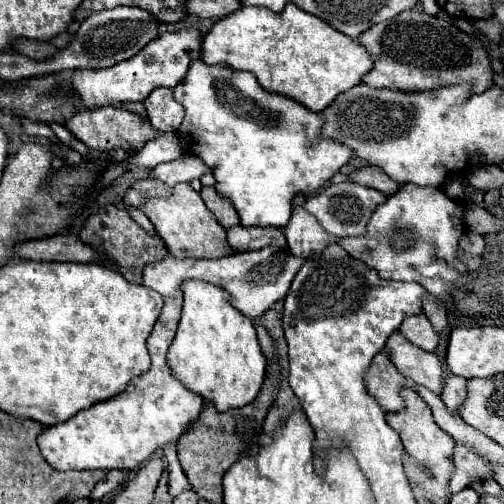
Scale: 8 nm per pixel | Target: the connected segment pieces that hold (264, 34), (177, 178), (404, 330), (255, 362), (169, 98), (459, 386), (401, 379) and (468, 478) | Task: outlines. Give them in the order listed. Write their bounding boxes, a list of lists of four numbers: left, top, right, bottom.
[[201,4,373,112],[149,156,211,186],[399,314,439,352],[167,280,267,410],[145,88,185,132],[441,374,467,414],[367,350,407,412],[451,442,495,494]]

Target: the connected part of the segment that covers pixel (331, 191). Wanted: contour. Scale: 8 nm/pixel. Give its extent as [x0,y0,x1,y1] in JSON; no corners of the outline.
[307,182,387,238]

